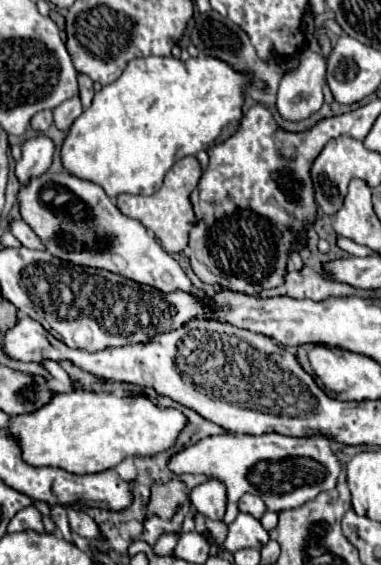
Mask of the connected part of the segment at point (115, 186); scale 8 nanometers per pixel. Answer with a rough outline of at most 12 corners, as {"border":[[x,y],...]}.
{"border":[[135,58],[73,122],[63,166],[153,194],[239,128],[251,74]]}

